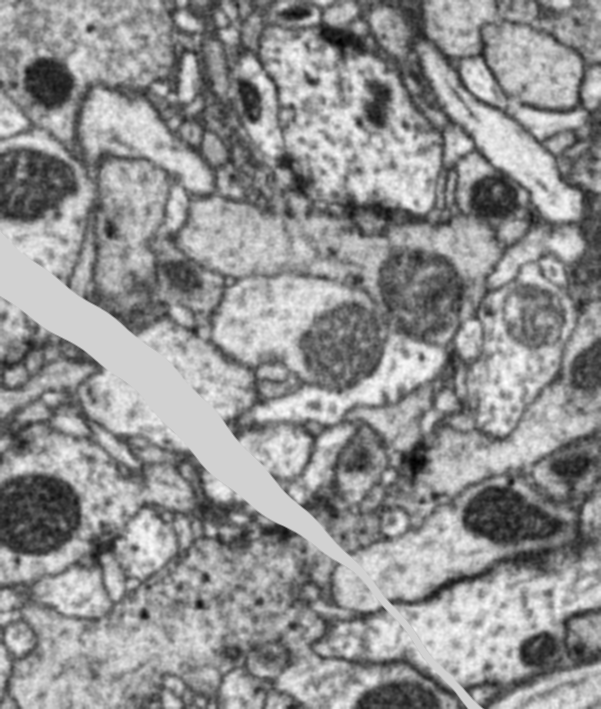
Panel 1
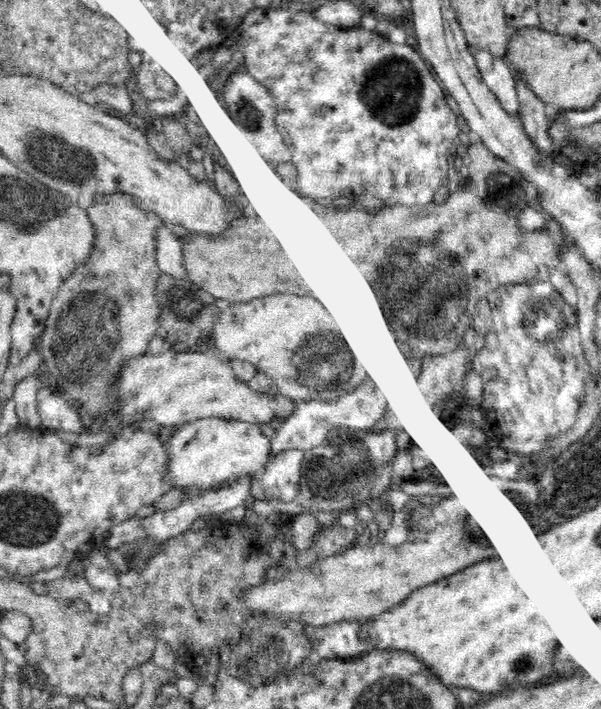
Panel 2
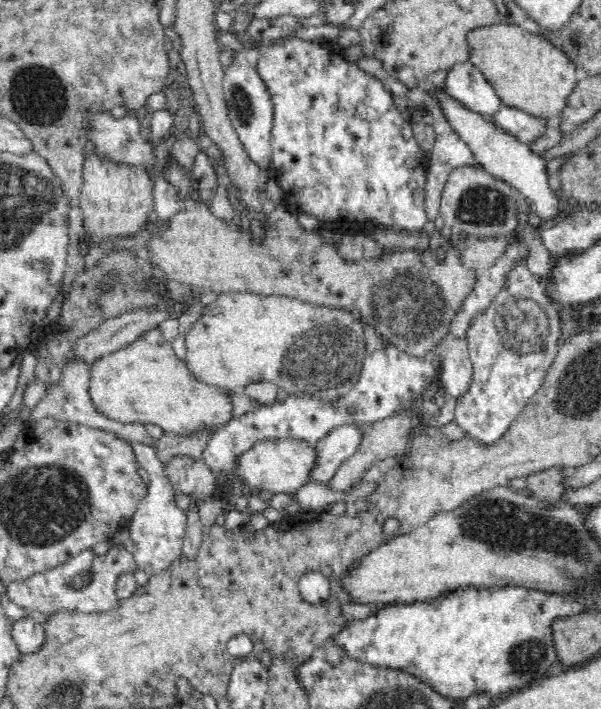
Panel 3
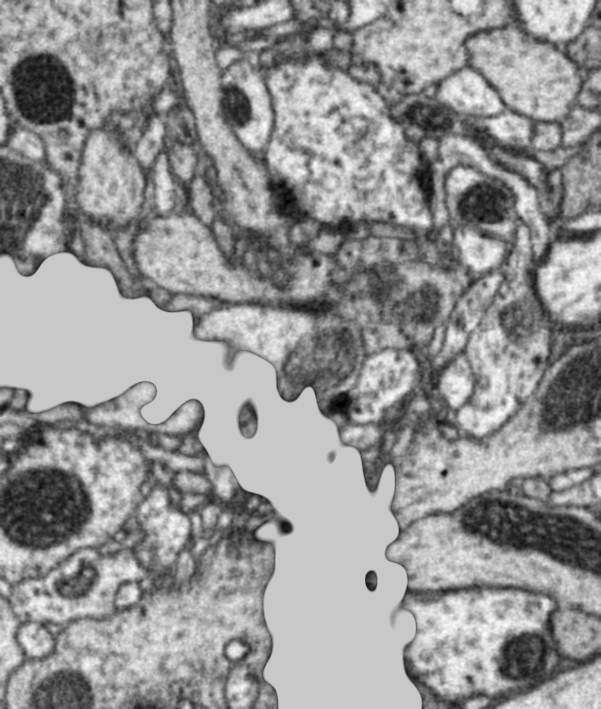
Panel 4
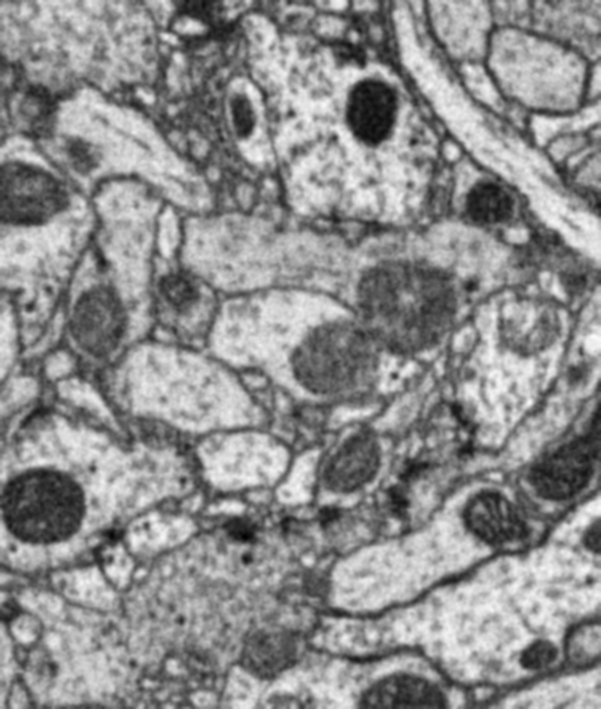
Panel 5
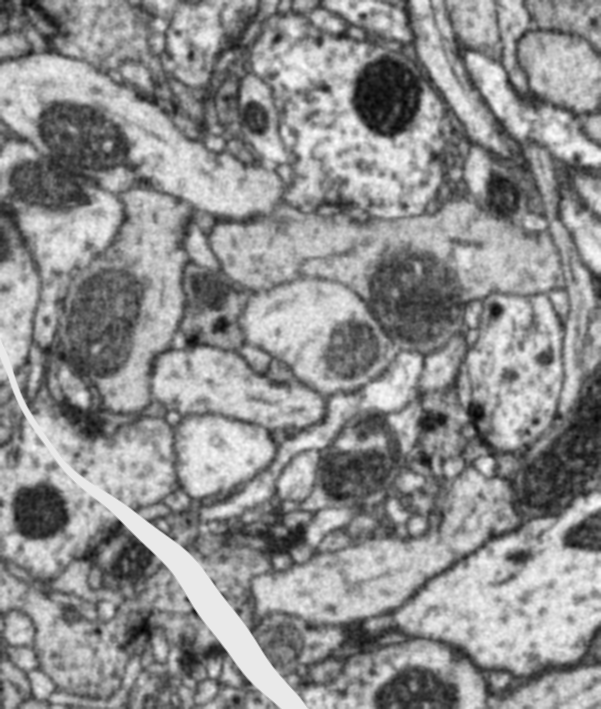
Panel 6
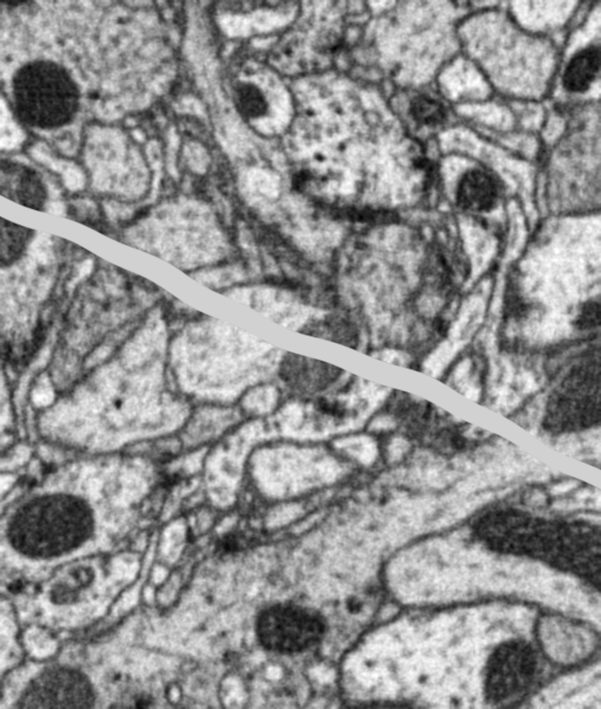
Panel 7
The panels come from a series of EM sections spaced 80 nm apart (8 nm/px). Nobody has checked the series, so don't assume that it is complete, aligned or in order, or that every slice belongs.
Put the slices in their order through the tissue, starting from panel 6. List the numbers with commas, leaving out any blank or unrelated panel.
6, 2, 5, 1, 3, 4, 7

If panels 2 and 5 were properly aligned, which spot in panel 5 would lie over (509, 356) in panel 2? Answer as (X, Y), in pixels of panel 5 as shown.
(491, 360)

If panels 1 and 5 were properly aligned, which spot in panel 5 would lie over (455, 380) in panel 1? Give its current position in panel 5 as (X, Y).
(445, 391)

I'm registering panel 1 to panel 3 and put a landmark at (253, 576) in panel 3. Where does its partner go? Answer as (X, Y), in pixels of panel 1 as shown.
(245, 585)

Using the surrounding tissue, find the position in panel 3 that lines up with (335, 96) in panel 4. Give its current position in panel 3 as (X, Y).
(337, 93)

